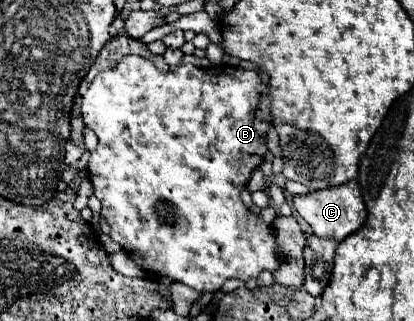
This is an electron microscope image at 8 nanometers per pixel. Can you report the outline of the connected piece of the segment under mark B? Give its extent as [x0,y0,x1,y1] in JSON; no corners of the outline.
[82,56,278,292]

